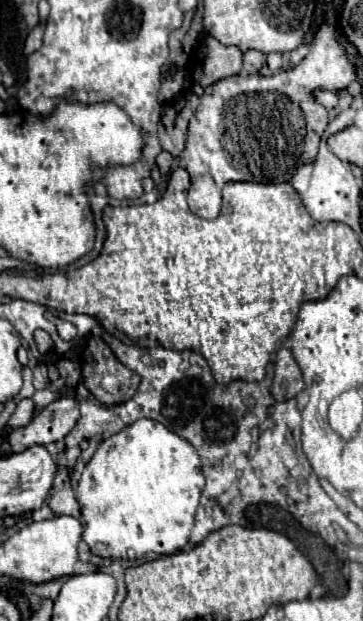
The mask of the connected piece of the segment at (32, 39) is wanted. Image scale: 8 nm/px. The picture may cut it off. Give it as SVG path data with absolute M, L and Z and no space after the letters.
M37 24L37 26L29 32L29 36L27 36L27 40L25 40L25 48L23 48L25 54L31 54L31 52L35 52L35 50L41 48L41 44L43 44L43 32L45 32L45 26L43 26L43 24Z

